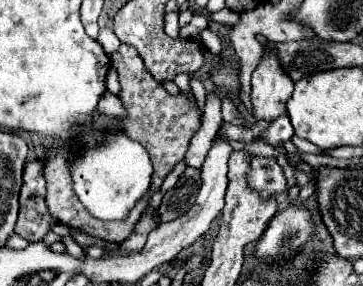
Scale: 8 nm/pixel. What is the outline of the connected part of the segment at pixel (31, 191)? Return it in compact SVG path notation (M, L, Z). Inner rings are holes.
M34 160L24 168L24 184L20 190L20 214L16 224L16 234L26 238L28 242L38 242L56 222L50 216L46 204L46 184L42 176L42 160Z

